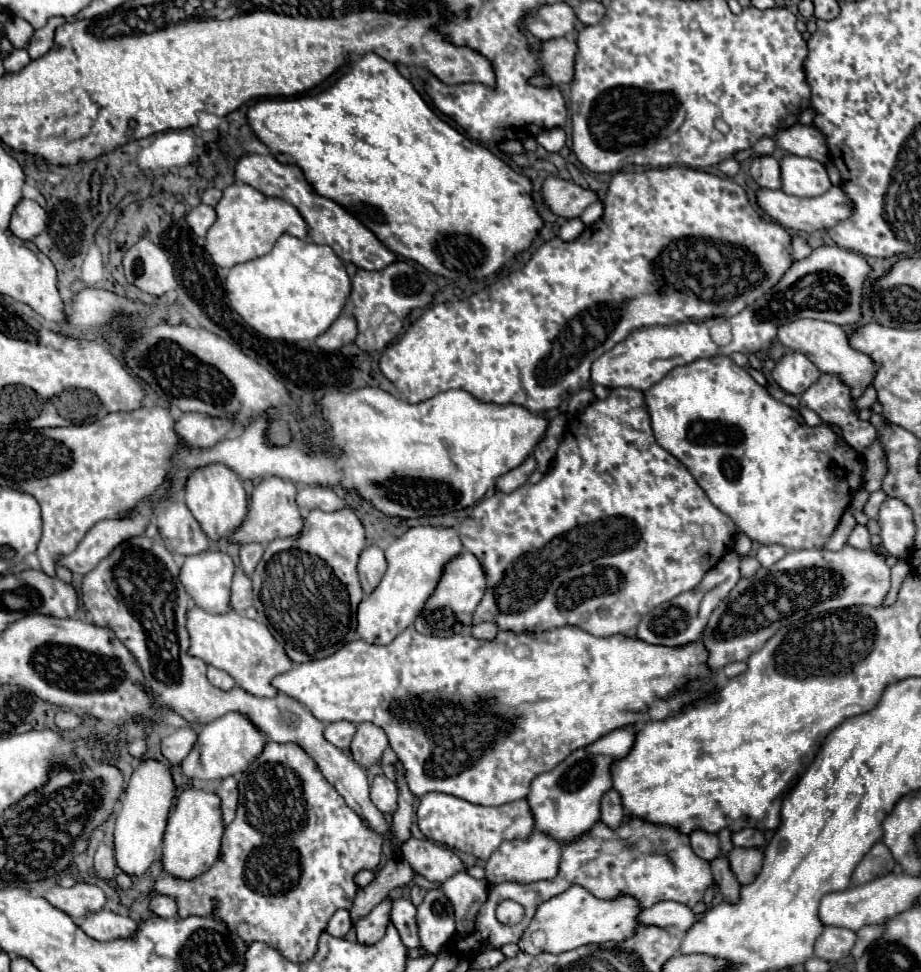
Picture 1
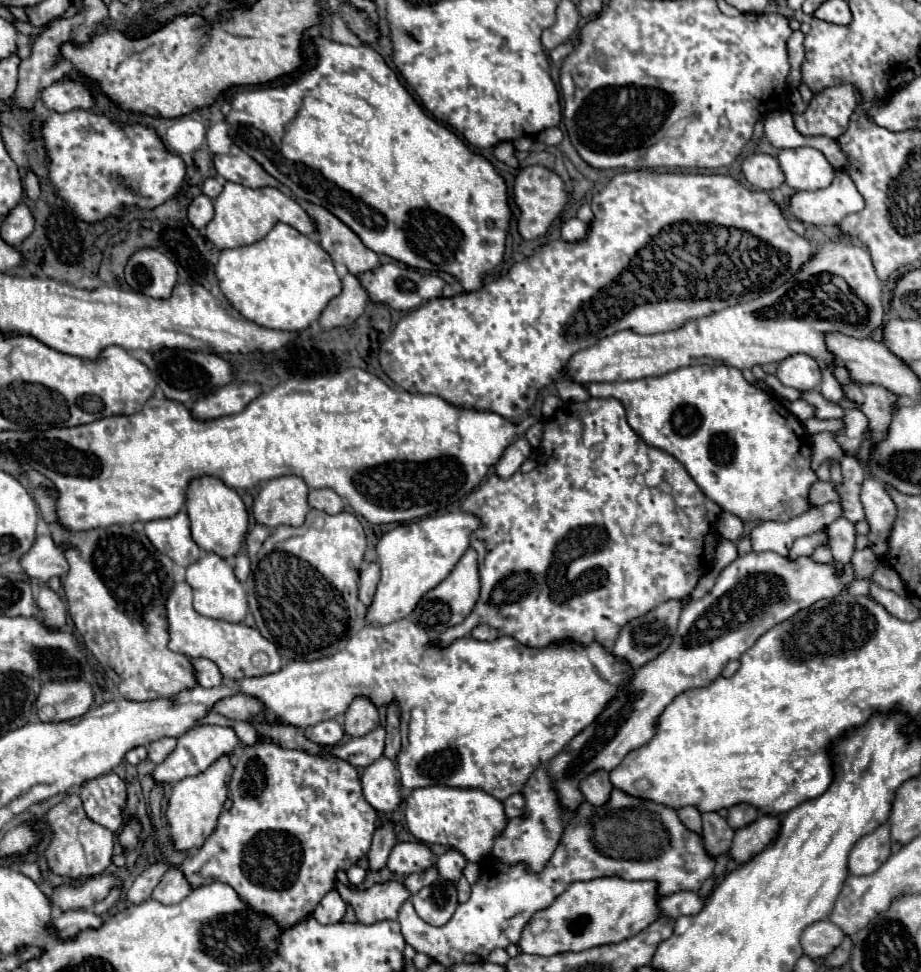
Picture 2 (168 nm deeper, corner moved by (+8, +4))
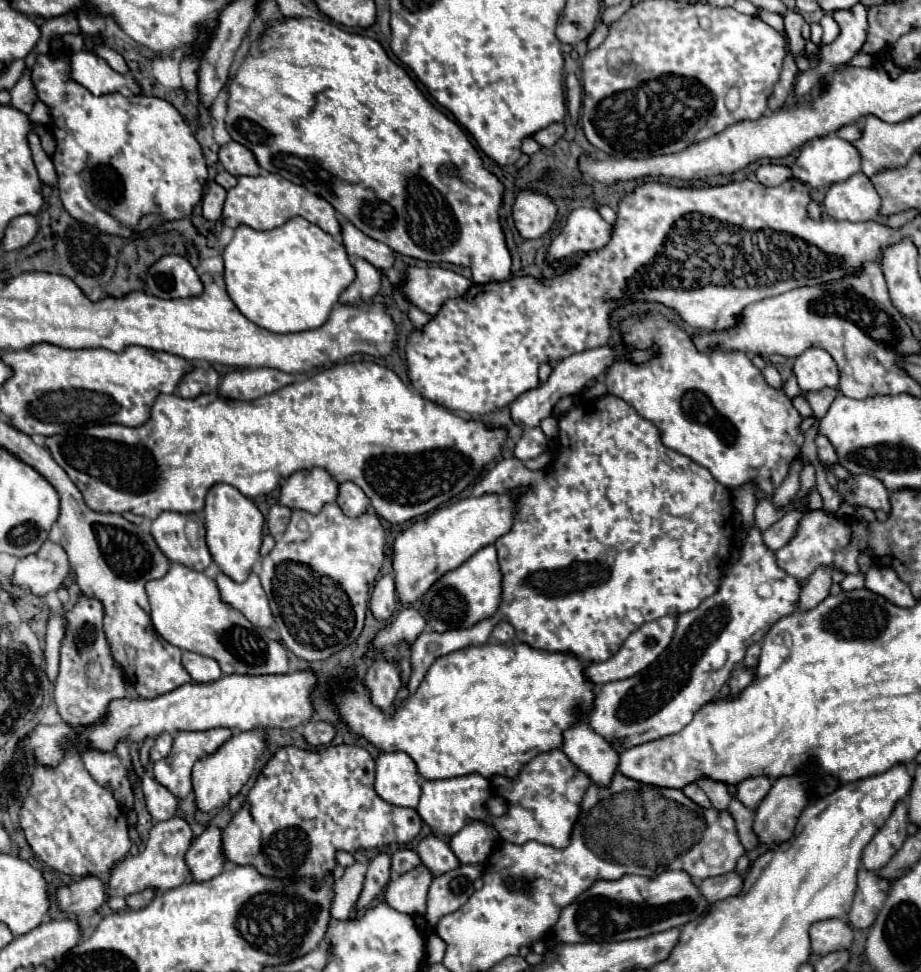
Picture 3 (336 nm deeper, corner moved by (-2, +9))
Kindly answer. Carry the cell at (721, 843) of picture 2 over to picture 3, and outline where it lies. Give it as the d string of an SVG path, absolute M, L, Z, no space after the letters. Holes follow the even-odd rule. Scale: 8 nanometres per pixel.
M700 777L698 779L698 787L710 797L714 809L720 809L720 811L728 809L730 793L728 793L728 787L722 781L712 781L708 777Z

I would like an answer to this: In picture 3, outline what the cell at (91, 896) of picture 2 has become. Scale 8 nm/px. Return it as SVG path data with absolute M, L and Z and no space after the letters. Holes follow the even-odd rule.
M172 817L168 821L156 823L150 831L150 839L148 845L144 847L144 851L140 855L134 857L126 857L124 861L120 861L114 869L112 869L112 877L108 881L108 893L114 897L128 897L132 893L140 893L144 889L154 889L154 891L166 891L166 889L174 889L176 885L182 885L190 879L186 861L184 861L184 853L190 849L192 845L192 827L182 819L182 817Z

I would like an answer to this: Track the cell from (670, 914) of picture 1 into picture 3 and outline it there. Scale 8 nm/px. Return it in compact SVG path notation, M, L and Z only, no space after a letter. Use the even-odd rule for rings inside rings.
M730 871L730 873L720 875L720 877L704 879L700 883L700 891L710 903L714 903L714 901L722 901L726 897L732 897L732 895L740 893L742 885L744 885L744 877L736 871Z

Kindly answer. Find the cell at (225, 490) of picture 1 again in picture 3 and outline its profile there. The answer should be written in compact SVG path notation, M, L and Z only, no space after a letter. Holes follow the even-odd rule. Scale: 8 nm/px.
M220 483L208 491L206 507L204 507L204 521L206 521L206 543L220 571L236 583L246 581L254 563L260 559L264 515L238 489L234 489L232 485Z

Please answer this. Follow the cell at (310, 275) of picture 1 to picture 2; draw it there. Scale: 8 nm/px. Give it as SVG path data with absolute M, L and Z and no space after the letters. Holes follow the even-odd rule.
M276 224L266 238L252 246L222 250L220 260L216 264L216 276L222 294L228 298L228 302L250 322L270 328L270 330L282 330L282 332L298 332L306 330L312 322L316 322L326 308L326 304L336 298L342 290L340 278L334 270L334 262L328 256L328 252L308 236L300 234L288 224Z

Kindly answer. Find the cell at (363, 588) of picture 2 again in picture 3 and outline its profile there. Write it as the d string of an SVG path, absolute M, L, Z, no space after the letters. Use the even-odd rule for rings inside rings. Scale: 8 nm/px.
M384 575L382 579L378 579L372 597L370 597L370 611L374 615L374 619L378 621L386 621L394 615L398 607L398 597L394 591L394 579L390 575Z

